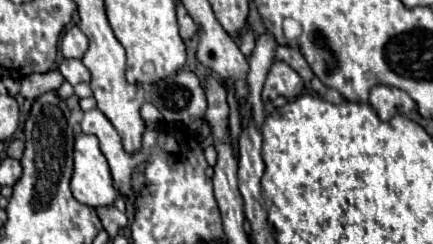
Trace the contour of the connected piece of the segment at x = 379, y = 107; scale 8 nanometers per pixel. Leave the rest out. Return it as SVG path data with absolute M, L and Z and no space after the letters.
M376 85L370 91L370 105L382 121L392 119L394 115L408 115L416 109L414 99L406 91L388 85Z

